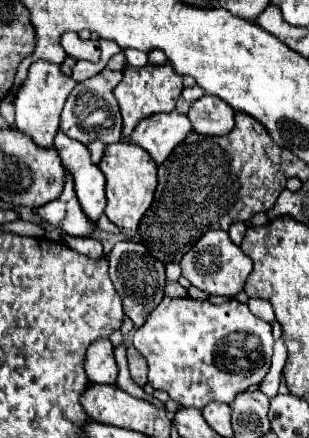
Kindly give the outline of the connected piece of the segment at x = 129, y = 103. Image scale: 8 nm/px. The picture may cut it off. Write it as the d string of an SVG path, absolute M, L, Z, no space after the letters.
M169 62L165 66L143 66L143 68L133 68L127 66L123 70L123 82L115 88L115 98L119 102L121 108L121 116L123 116L123 138L127 140L131 136L131 132L135 130L135 126L143 120L149 118L153 114L159 112L171 112L175 110L177 98L181 96L183 90L183 78L179 74L173 74L173 68L169 66Z

